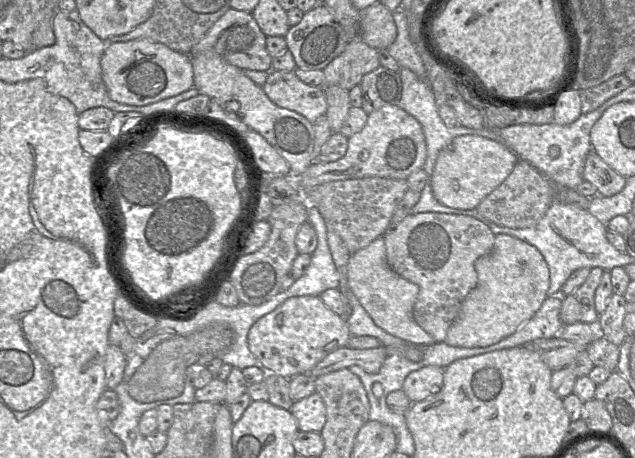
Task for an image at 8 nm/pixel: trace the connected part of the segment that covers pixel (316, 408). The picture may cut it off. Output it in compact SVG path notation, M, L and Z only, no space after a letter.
M317 392L295 401L290 411L299 431L320 433L326 423L326 406Z

